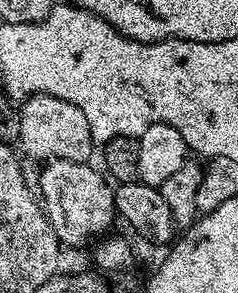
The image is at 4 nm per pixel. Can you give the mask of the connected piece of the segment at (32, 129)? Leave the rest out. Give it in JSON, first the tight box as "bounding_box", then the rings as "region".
{"bounding_box":[19,96,95,163],"region":[[[31,96],[20,105],[21,138],[19,148],[33,160],[48,162],[50,160],[70,160],[86,163],[89,155],[95,151],[91,126],[87,114],[71,102],[54,96]]]}

